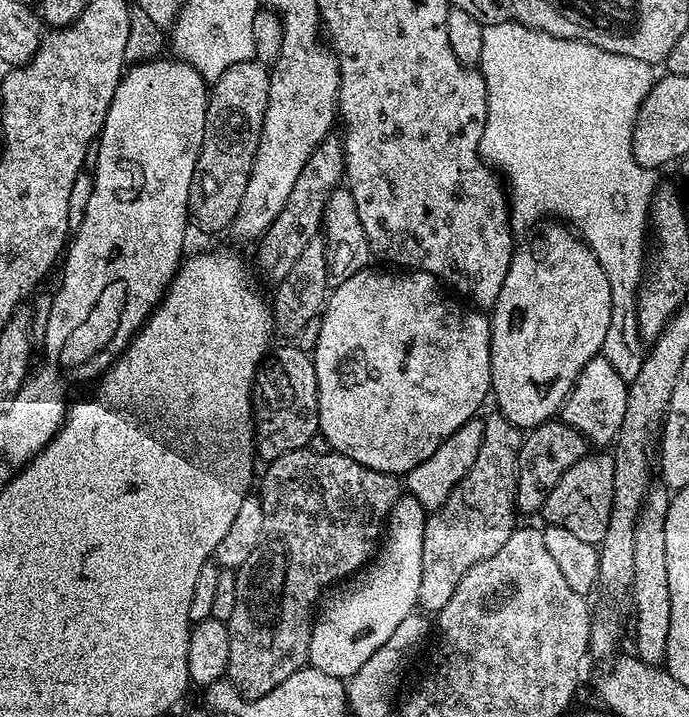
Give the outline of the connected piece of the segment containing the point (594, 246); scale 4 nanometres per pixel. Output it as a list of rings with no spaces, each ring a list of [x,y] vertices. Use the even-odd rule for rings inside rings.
[[[485,24],[482,30],[482,58],[478,71],[484,77],[488,95],[488,121],[484,127],[484,137],[480,139],[480,147],[483,155],[499,169],[503,179],[510,185],[510,219],[513,229],[532,227],[535,229],[537,227],[536,219],[546,215],[547,212],[552,216],[562,216],[566,219],[563,221],[571,225],[579,238],[590,246],[590,250],[598,258],[602,270],[606,270],[606,278],[610,284],[616,284],[616,332],[628,332],[628,324],[632,324],[632,320],[628,320],[628,304],[636,304],[638,285],[642,280],[640,262],[644,256],[644,232],[646,236],[646,223],[650,218],[652,194],[658,187],[657,173],[653,169],[643,168],[632,157],[632,127],[636,125],[636,115],[640,109],[640,103],[644,101],[654,83],[653,65],[638,58],[607,52],[581,40],[567,40],[551,36],[545,32],[539,32],[537,28],[527,28],[525,24]]]

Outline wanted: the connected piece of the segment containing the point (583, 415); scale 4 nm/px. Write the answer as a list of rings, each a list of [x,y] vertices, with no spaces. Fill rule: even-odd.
[[[597,354],[590,362],[586,362],[570,394],[564,399],[562,419],[564,423],[574,426],[574,430],[581,432],[589,445],[611,445],[620,433],[622,418],[626,418],[627,397],[628,384],[618,376],[618,371],[614,370],[606,357]]]

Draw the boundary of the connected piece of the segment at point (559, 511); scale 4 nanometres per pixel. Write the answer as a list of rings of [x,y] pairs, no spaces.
[[[611,455],[583,456],[562,478],[558,478],[558,486],[550,490],[542,509],[545,521],[554,526],[562,526],[562,530],[570,530],[582,542],[600,545],[604,541],[606,526],[610,522],[612,503],[614,502],[614,462]]]

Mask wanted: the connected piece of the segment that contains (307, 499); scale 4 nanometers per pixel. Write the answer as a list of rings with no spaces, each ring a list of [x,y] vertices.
[[[309,446],[294,450],[290,454],[282,454],[282,458],[271,461],[265,467],[268,469],[264,472],[264,492],[262,491],[260,496],[260,505],[264,511],[262,534],[260,535],[258,546],[254,546],[254,554],[250,554],[250,558],[246,558],[244,567],[239,569],[236,577],[237,597],[234,602],[234,614],[230,614],[230,618],[226,621],[228,633],[230,634],[230,662],[228,663],[226,676],[245,700],[254,700],[270,694],[276,686],[282,685],[286,678],[290,678],[296,671],[305,667],[308,661],[308,647],[310,646],[314,613],[317,611],[318,601],[321,599],[322,593],[337,582],[343,582],[349,576],[359,572],[376,555],[376,549],[386,527],[388,513],[391,512],[394,497],[397,495],[397,477],[395,475],[362,466],[358,462],[354,462],[354,458],[344,456],[341,452],[333,452],[331,450],[315,452],[314,449],[315,447]]]

